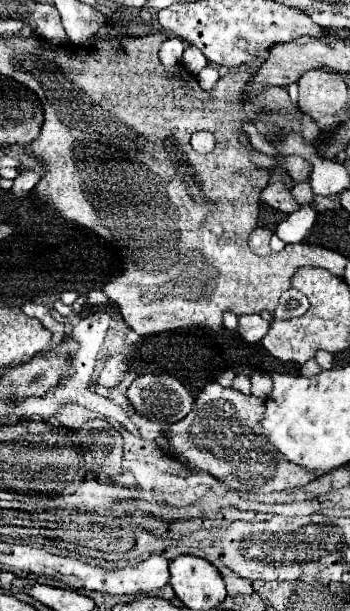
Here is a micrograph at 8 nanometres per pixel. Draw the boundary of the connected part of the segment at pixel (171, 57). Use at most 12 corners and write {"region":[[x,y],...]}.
{"region":[[170,38],[160,48],[164,66],[182,60],[184,40]]}

